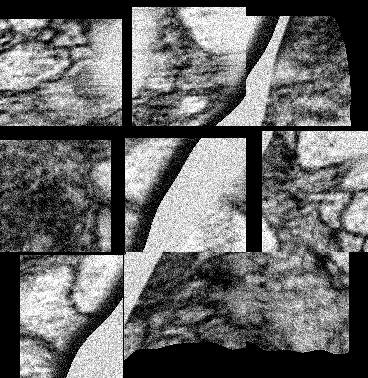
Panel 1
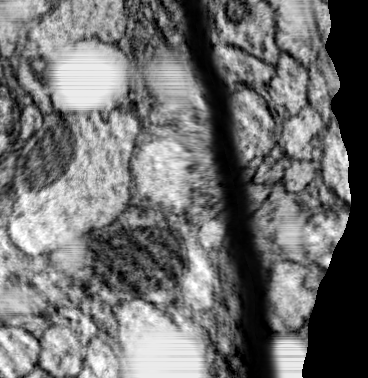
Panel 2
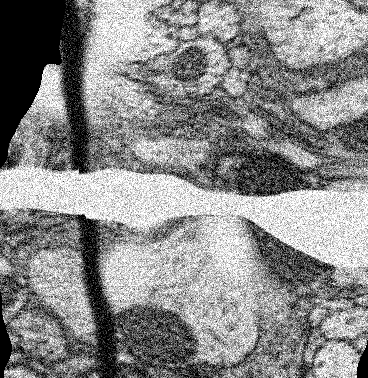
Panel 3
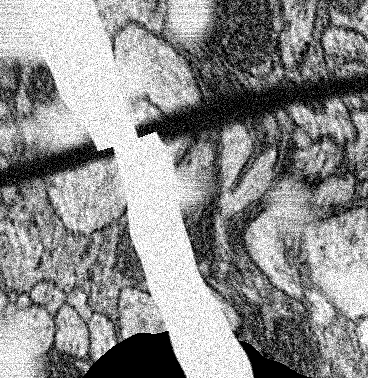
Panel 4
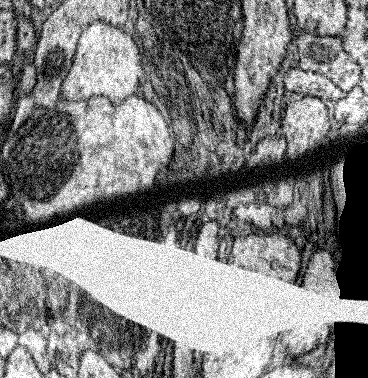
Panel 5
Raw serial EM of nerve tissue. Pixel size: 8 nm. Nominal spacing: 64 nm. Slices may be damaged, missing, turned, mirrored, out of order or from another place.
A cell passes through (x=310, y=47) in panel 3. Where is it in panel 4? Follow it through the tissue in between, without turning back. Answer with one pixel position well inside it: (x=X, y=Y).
(x=343, y=258)

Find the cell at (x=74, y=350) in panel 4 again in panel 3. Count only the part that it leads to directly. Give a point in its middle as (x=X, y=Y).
(x=353, y=322)

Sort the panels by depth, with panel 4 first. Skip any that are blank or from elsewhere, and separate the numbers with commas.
4, 5, 1, 2, 3

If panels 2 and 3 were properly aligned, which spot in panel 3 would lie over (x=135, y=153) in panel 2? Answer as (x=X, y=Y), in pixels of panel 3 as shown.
(x=151, y=237)

